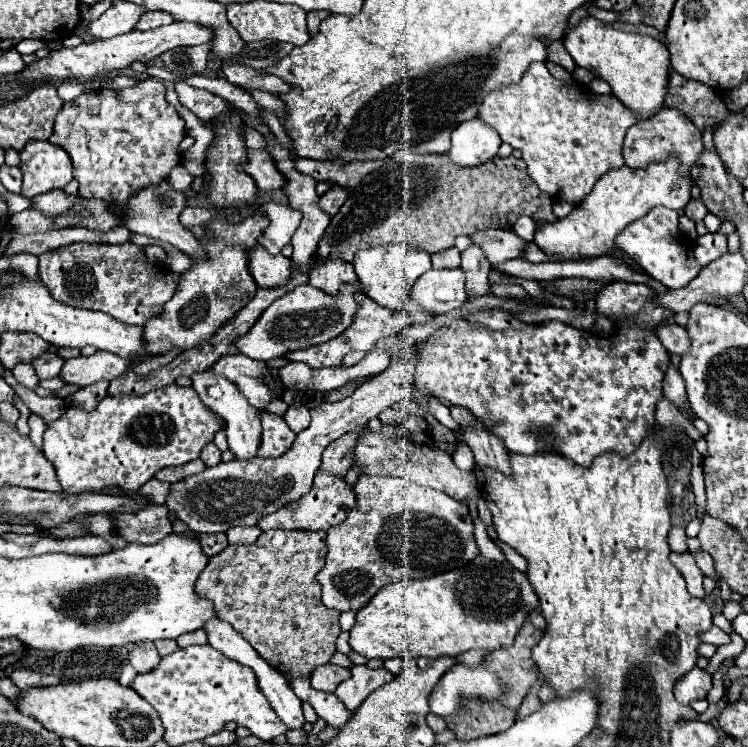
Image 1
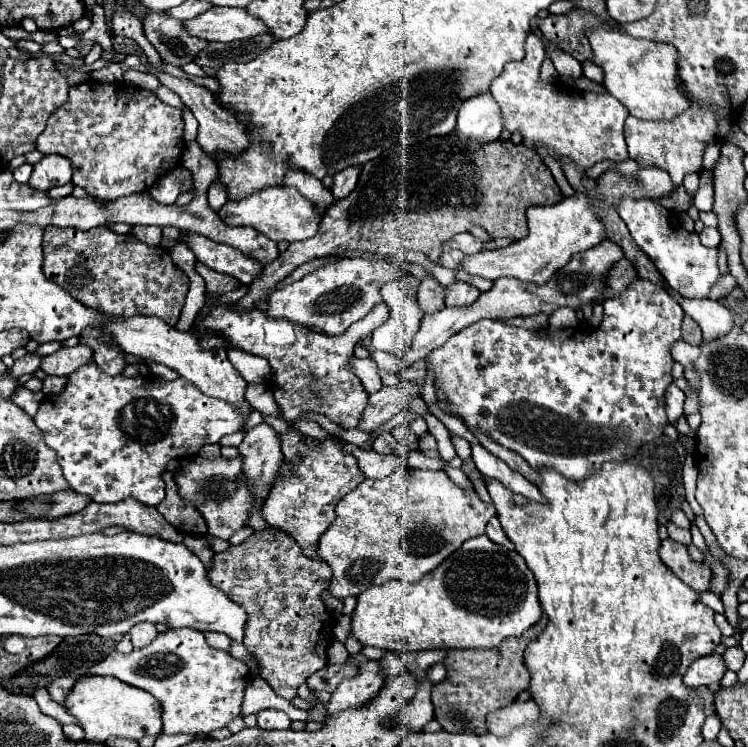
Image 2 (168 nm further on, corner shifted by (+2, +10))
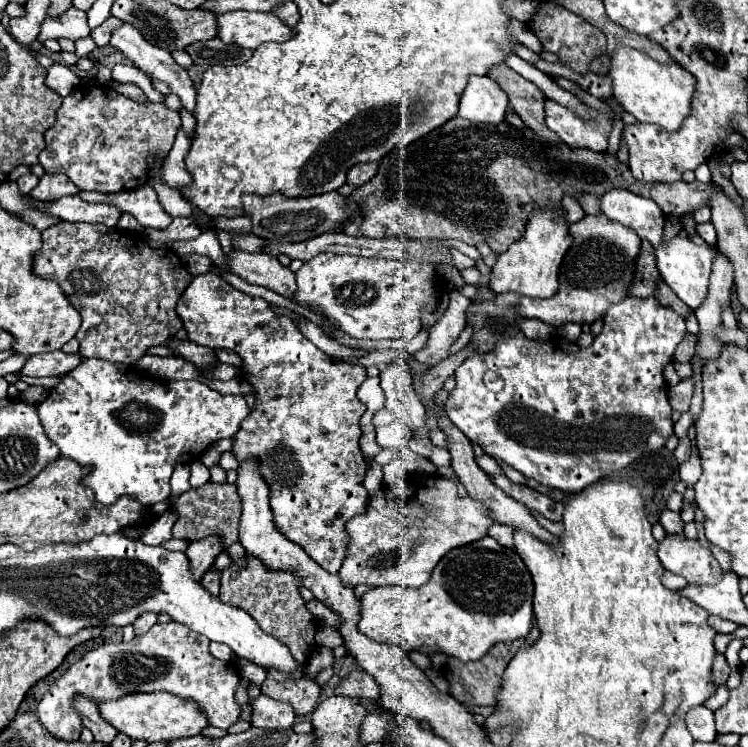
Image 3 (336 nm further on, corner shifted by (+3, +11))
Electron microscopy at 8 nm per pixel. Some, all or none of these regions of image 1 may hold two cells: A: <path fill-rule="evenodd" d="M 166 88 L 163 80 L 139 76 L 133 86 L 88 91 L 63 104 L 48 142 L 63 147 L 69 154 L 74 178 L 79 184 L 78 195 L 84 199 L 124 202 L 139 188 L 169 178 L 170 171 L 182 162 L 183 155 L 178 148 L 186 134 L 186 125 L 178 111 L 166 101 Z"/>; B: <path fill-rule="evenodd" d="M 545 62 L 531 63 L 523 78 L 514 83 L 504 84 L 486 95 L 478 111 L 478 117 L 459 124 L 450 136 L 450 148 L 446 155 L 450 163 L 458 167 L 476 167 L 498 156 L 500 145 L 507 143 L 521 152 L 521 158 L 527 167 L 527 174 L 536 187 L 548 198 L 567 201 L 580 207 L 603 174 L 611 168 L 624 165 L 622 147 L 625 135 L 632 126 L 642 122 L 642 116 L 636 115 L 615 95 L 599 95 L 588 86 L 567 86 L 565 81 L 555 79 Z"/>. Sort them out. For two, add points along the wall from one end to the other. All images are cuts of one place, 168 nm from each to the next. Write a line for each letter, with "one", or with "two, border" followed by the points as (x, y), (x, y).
A: one
B: two, border (477, 118), (490, 126), (502, 141)

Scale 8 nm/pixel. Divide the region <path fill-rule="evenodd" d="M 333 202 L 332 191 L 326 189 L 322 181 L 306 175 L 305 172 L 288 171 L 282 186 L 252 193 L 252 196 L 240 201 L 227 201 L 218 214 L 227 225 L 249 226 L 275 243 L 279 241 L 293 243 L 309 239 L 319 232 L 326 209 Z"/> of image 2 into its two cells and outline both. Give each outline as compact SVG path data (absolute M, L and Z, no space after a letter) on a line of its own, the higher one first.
M288 171L283 185L296 187L306 199L316 204L319 210L328 209L334 202L332 191L326 189L322 181L306 175L305 172Z
M277 186L252 193L240 201L227 201L220 211L219 217L231 226L249 226L269 237L271 241L287 241L293 243L309 239L319 232L319 227L326 210L319 210L316 204L306 199L296 187Z

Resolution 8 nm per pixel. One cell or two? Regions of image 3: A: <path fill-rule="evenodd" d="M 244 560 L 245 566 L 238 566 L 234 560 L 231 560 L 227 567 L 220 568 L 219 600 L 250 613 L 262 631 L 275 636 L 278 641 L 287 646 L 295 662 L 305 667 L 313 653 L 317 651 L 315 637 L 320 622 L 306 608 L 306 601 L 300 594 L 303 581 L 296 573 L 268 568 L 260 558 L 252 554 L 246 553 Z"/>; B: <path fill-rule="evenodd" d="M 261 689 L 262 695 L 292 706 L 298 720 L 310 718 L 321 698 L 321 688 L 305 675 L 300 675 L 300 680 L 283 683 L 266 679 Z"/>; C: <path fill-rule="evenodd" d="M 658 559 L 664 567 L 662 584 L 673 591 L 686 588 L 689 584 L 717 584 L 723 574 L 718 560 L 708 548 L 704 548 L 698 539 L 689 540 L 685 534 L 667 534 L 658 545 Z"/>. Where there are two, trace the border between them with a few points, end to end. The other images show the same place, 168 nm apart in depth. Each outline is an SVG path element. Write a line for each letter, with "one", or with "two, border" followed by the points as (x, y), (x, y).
A: one
B: one
C: two, border (665, 571), (671, 571), (680, 575), (689, 583)

